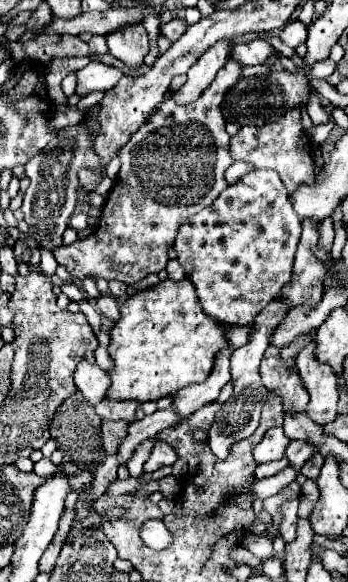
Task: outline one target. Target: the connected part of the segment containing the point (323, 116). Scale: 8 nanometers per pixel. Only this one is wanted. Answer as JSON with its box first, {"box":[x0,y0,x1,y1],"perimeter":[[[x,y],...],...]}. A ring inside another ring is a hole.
{"box":[306,92,329,125],"perimeter":[[[313,92],[309,94],[309,103],[307,103],[306,110],[315,125],[326,123],[329,119],[328,113],[320,105],[317,96]]]}

